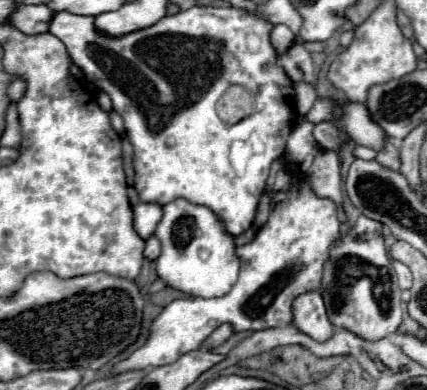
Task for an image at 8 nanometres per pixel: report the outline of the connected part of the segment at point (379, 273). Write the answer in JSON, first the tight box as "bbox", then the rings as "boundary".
{"bbox":[321,216,403,340],"boundary":[[[359,216],[357,224],[345,234],[345,238],[333,246],[329,262],[325,262],[321,292],[329,310],[329,320],[339,328],[351,330],[367,340],[385,338],[399,328],[403,316],[401,288],[383,244],[381,222]]]}

